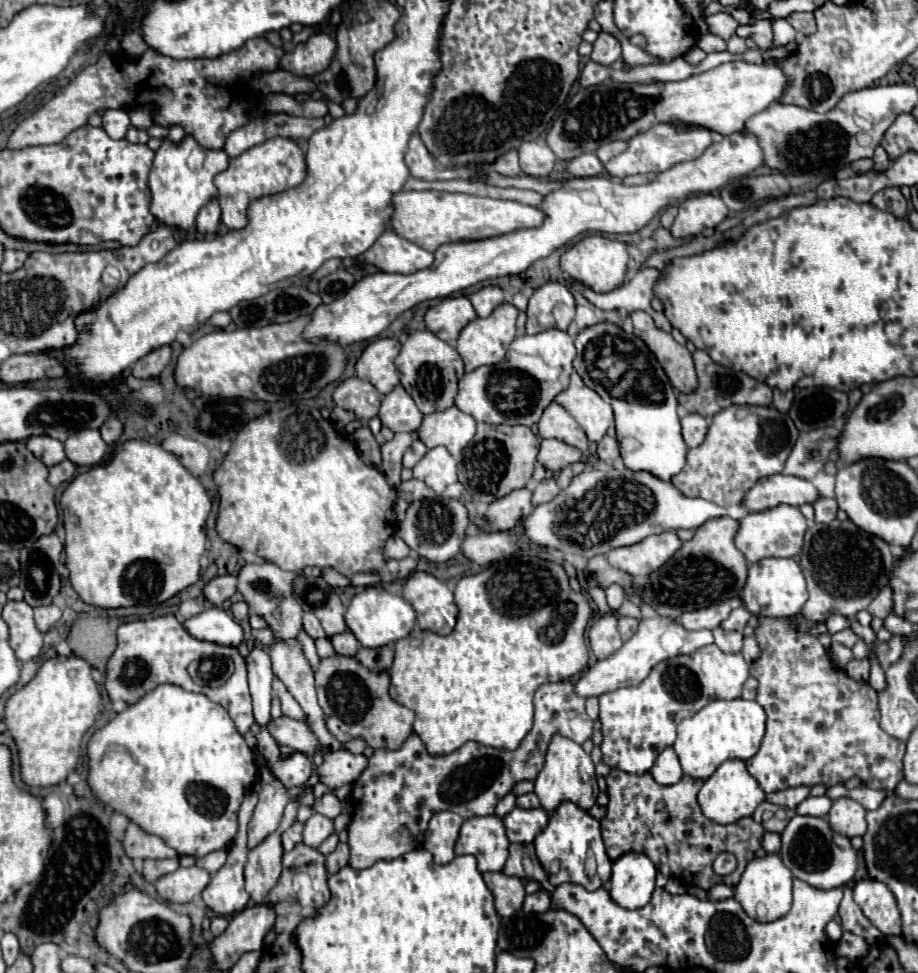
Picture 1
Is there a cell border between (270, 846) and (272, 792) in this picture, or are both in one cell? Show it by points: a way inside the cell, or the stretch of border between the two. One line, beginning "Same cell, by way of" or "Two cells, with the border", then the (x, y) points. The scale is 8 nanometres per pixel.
Two cells, with the border (249, 849), (260, 844), (266, 836), (276, 831), (276, 828), (280, 825), (285, 807), (290, 803), (291, 799)

